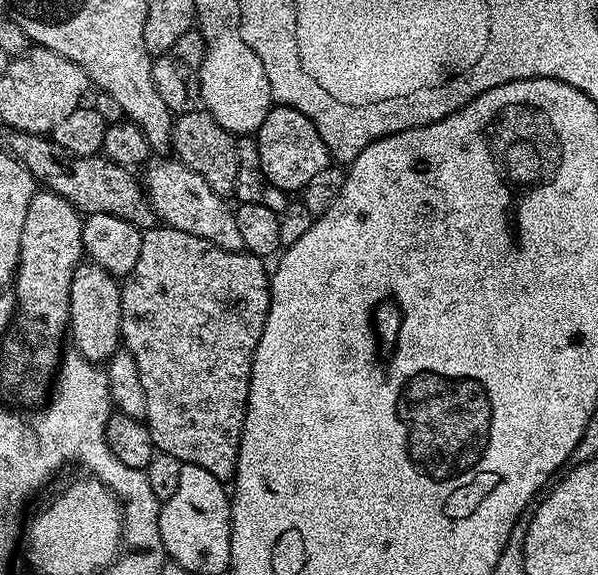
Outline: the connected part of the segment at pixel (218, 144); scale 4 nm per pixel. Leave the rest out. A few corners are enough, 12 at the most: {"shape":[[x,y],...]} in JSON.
{"shape":[[205,109],[171,124],[174,158],[234,196],[236,136]]}

